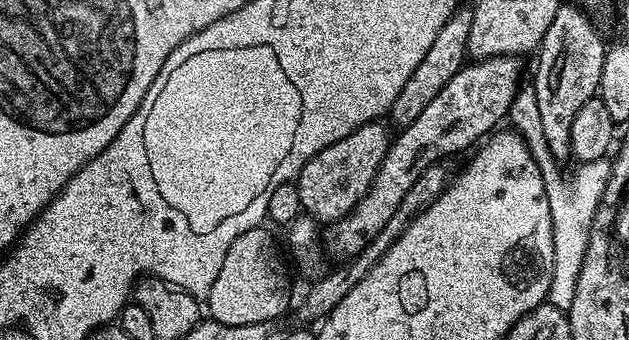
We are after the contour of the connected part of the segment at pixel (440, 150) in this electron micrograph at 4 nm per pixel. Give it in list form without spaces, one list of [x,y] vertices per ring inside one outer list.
[[[494,56],[493,58],[482,58],[473,61],[471,64],[465,64],[445,84],[442,92],[438,92],[438,96],[434,96],[434,100],[430,100],[429,106],[418,115],[418,120],[414,120],[414,124],[403,127],[397,133],[400,134],[397,138],[395,135],[394,141],[389,145],[386,156],[366,192],[366,196],[362,196],[359,204],[346,217],[331,223],[323,231],[323,249],[327,253],[329,250],[334,257],[340,258],[338,260],[351,260],[355,254],[362,252],[362,248],[370,240],[374,240],[374,236],[378,236],[378,232],[382,232],[382,228],[386,228],[386,224],[390,224],[390,216],[394,216],[394,212],[398,212],[398,204],[402,204],[406,192],[410,192],[410,188],[414,188],[414,180],[418,180],[418,176],[422,176],[422,172],[426,172],[426,168],[430,168],[441,160],[448,160],[444,158],[450,157],[451,154],[460,154],[463,150],[468,149],[468,151],[471,151],[477,143],[487,139],[499,127],[496,125],[504,117],[504,121],[509,117],[512,101],[522,89],[520,62],[521,59],[516,56]]]

